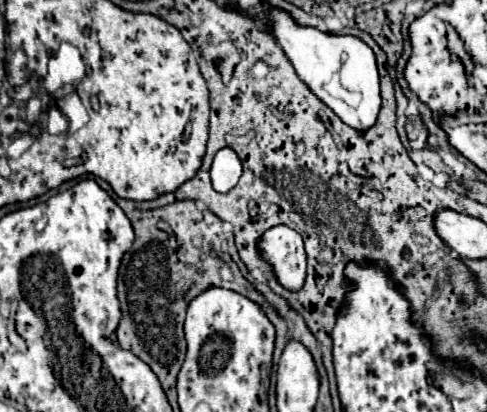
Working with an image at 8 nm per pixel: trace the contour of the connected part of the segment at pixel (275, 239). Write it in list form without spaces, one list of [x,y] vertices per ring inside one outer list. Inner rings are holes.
[[[286,225],[270,227],[258,241],[260,259],[264,259],[278,283],[288,291],[300,291],[306,279],[307,255],[300,233]]]

